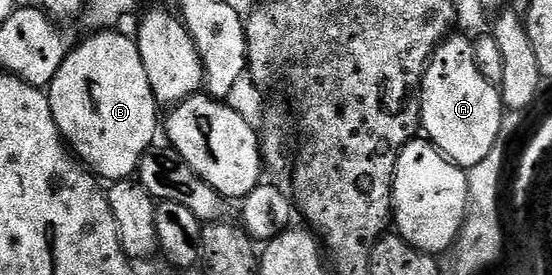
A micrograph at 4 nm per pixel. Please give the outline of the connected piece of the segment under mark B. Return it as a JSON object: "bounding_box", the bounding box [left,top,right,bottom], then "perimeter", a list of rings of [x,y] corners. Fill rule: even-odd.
{"bounding_box":[48,30,160,182],"perimeter":[[[98,30],[93,33],[94,37],[91,40],[86,40],[82,45],[75,47],[66,56],[66,61],[60,66],[60,70],[52,78],[48,89],[50,97],[50,105],[52,106],[52,118],[56,122],[58,132],[61,134],[63,140],[66,141],[71,153],[85,167],[89,168],[94,173],[95,177],[101,178],[106,182],[113,182],[116,180],[129,180],[137,173],[138,163],[145,152],[149,152],[152,145],[155,143],[154,135],[159,135],[160,132],[160,105],[155,100],[152,94],[152,86],[148,86],[148,74],[144,71],[144,62],[140,58],[140,50],[138,49],[137,39],[125,36],[125,31],[122,30]]]}

